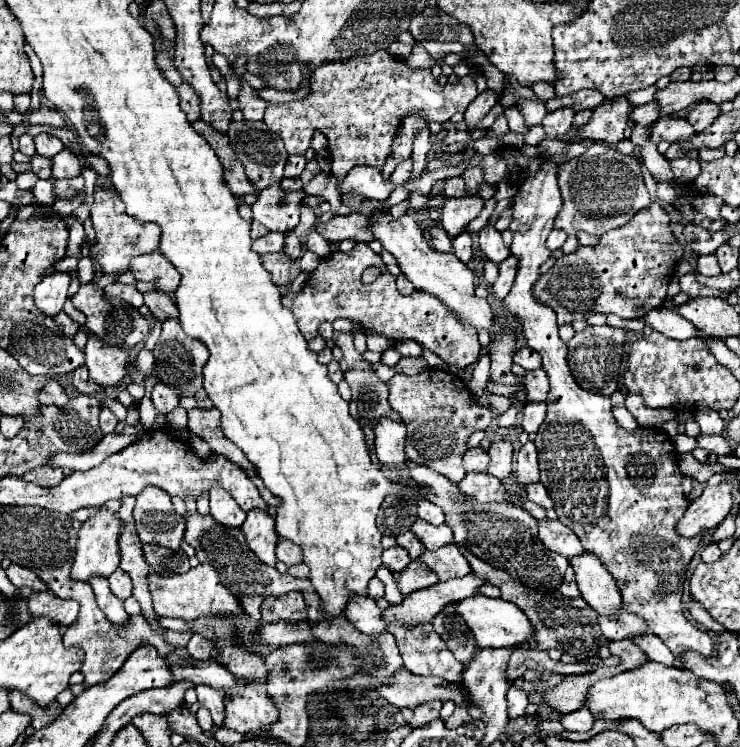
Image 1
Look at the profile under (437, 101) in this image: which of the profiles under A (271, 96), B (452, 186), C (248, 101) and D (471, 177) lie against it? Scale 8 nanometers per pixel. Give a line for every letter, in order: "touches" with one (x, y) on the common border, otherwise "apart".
A: touches (292, 100)
B: apart
C: touches (264, 111)
D: apart

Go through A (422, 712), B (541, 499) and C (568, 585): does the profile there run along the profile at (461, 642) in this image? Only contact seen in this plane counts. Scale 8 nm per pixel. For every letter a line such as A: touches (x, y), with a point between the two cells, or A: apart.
A: apart
B: apart
C: apart

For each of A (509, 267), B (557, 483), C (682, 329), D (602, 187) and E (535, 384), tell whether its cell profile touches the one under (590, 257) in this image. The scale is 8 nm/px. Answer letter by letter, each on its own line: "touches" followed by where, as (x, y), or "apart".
A: apart
B: touches (544, 303)
C: touches (652, 309)
D: touches (628, 221)
E: apart

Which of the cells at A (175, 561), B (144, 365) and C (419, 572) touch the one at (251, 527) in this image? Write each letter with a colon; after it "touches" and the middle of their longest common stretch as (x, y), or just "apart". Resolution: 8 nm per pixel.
A: apart
B: apart
C: apart

